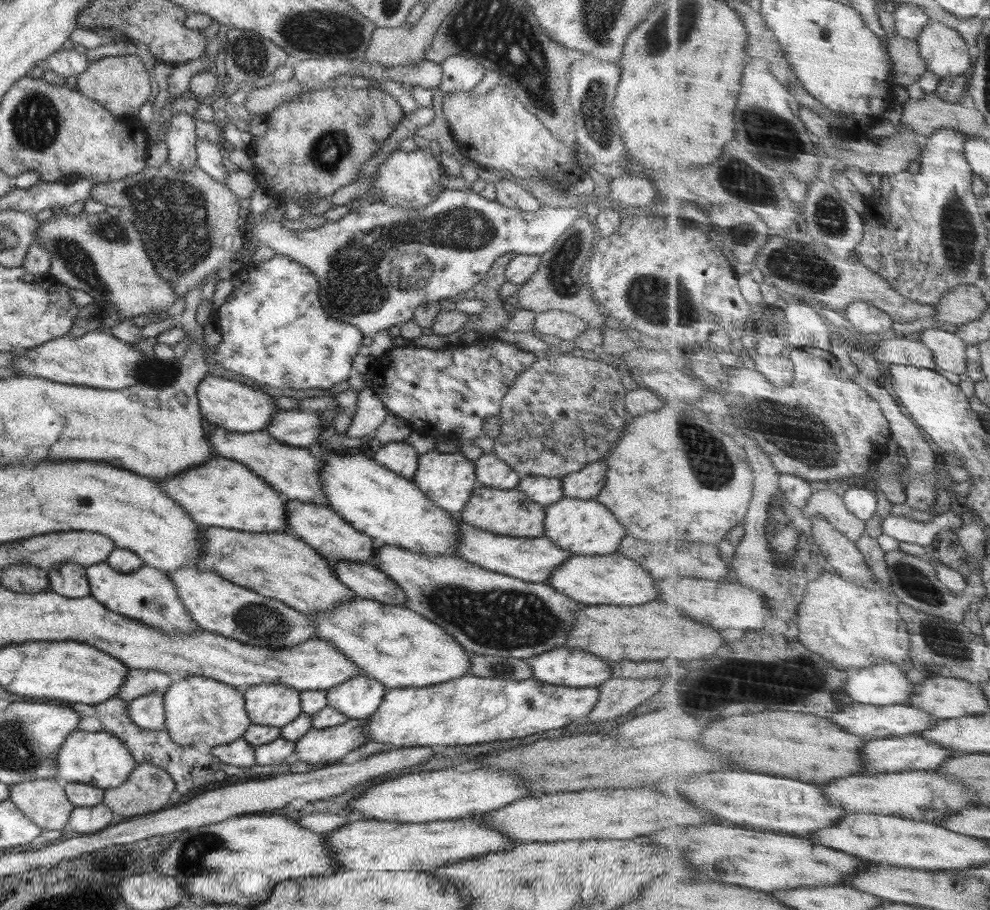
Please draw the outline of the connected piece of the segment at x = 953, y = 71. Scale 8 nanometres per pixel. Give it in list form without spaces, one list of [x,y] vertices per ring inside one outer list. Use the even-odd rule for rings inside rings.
[[[932,21],[923,28],[918,42],[929,70],[940,76],[967,75],[974,68],[970,45],[963,34],[950,25]]]

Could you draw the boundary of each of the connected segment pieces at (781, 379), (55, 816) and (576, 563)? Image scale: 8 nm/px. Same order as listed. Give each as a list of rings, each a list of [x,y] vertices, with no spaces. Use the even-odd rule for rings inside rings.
[[[757,354],[755,358],[756,368],[762,371],[770,381],[778,388],[790,387],[796,378],[795,358],[786,358],[780,355],[773,357],[770,355]]]
[[[57,778],[27,781],[9,786],[9,799],[42,830],[67,829],[74,805],[68,800],[64,784]]]
[[[623,554],[570,555],[548,577],[546,583],[554,590],[586,605],[634,606],[656,599],[657,578]]]

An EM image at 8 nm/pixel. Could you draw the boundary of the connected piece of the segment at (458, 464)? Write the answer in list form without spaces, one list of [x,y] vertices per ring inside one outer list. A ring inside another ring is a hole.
[[[437,450],[419,455],[418,470],[412,478],[417,487],[440,508],[452,514],[459,514],[478,486],[475,463],[461,452],[441,453]]]

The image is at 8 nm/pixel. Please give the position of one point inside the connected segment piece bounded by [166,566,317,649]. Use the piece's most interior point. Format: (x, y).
(217, 605)

